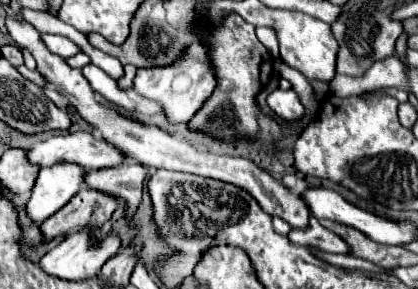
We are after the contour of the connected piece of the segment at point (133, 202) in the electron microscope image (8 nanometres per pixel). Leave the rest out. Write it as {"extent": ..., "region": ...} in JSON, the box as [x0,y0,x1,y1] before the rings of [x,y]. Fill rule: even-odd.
{"extent":[85,160,149,215],"region":[[[125,160],[121,165],[111,169],[89,171],[85,175],[85,185],[123,199],[129,205],[127,215],[133,215],[137,209],[137,203],[141,201],[147,179],[149,179],[147,165]]]}

